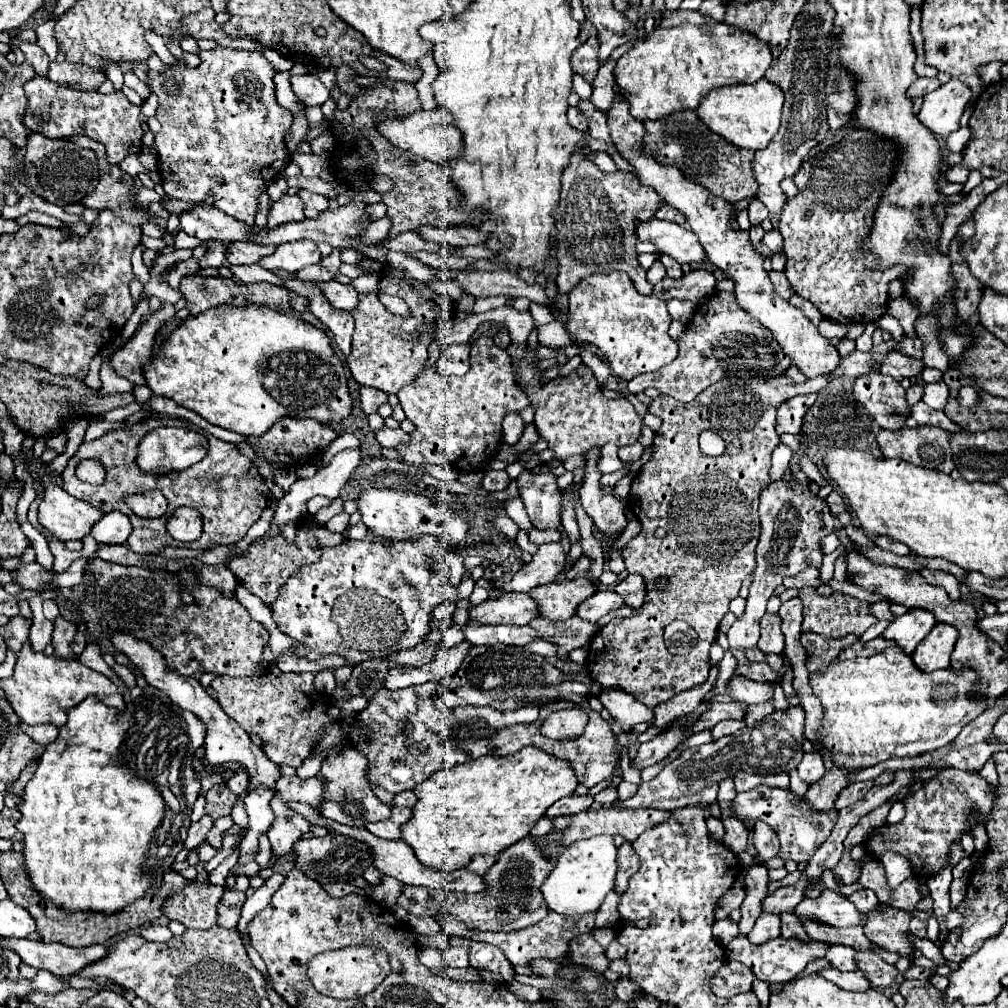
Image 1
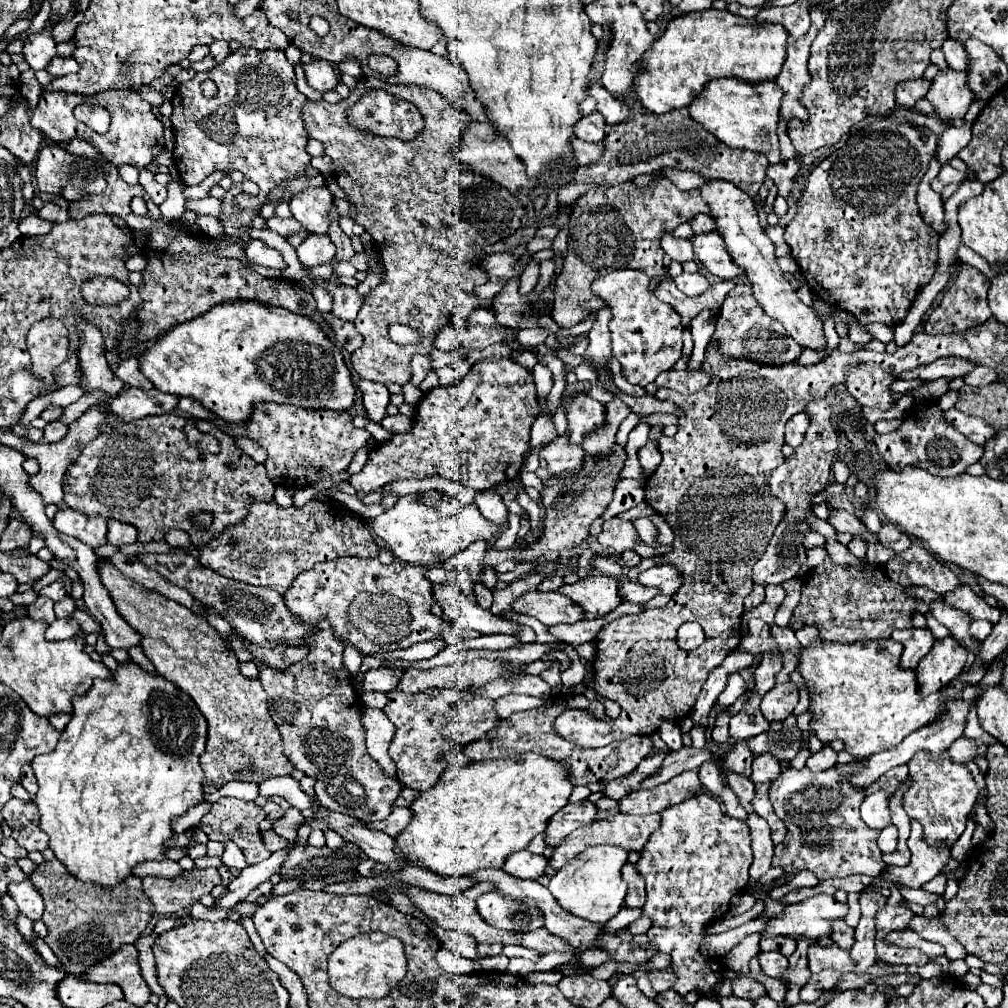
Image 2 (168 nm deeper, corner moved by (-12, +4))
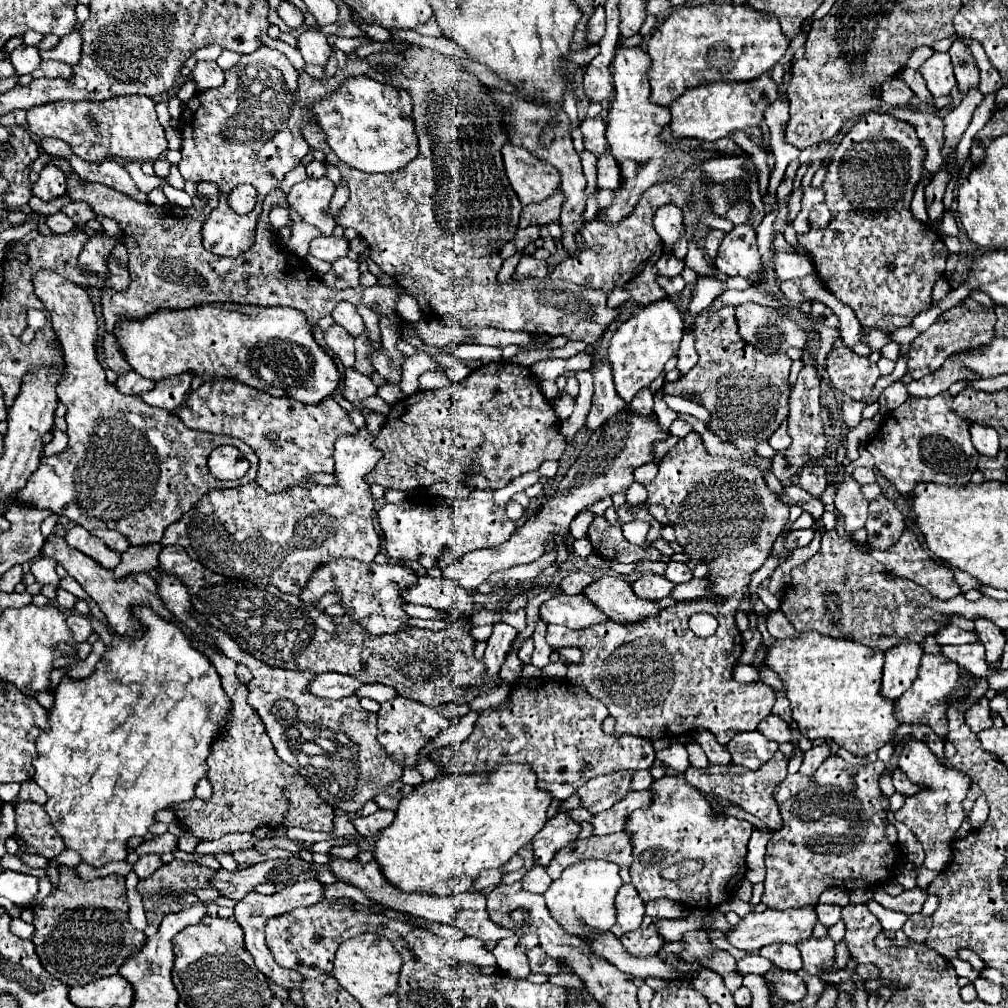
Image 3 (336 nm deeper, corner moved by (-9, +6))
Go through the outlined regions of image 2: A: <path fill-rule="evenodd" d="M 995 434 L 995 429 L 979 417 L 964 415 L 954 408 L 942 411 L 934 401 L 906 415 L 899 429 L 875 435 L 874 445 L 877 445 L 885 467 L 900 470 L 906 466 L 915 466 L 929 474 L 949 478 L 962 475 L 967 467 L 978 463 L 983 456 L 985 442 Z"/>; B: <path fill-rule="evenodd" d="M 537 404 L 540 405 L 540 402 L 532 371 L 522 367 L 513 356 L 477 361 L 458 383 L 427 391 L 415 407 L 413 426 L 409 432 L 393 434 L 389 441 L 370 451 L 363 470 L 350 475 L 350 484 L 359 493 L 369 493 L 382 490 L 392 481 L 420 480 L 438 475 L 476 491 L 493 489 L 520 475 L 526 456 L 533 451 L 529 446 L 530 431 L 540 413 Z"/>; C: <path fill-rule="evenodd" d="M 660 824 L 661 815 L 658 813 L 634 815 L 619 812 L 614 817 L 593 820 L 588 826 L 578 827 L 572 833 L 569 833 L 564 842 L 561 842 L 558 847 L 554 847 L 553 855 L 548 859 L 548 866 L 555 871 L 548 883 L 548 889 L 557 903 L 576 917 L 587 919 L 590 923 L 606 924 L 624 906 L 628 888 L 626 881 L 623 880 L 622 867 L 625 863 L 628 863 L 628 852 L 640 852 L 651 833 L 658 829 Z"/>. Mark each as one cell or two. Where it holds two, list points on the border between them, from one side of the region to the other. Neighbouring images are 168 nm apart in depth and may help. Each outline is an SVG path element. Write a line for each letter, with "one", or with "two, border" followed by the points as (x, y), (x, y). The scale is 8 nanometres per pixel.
A: two, border (942, 411), (941, 414), (962, 434), (982, 446)
B: one
C: two, border (627, 852), (622, 846), (618, 845), (592, 845), (573, 856), (555, 872)

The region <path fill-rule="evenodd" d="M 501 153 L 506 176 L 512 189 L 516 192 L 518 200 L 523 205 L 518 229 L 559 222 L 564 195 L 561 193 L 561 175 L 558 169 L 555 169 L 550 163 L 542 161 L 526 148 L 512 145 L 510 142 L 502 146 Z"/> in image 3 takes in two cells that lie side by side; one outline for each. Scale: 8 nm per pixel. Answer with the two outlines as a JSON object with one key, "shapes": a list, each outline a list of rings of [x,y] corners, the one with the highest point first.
{"shapes":[[[[509,142],[502,146],[501,153],[506,176],[521,205],[540,203],[561,190],[561,175],[558,169],[526,148]]],[[[559,190],[548,200],[523,206],[518,229],[524,229],[531,225],[546,226],[550,222],[559,222],[563,204],[564,195]]]]}

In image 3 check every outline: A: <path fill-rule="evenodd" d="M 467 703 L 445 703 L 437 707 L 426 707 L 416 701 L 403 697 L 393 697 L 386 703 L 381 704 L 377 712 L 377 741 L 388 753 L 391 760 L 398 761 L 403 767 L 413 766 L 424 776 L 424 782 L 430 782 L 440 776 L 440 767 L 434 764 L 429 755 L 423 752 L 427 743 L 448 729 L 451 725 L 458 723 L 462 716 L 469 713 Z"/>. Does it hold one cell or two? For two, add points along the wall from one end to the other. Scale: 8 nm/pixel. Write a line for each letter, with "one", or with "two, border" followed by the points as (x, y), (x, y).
A: one

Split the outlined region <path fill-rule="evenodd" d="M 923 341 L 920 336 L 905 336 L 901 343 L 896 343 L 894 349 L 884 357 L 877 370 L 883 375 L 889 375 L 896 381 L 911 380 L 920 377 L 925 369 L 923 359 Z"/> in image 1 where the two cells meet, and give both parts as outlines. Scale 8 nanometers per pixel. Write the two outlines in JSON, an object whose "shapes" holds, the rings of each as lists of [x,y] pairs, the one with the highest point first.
{"shapes":[[[[914,334],[914,336],[905,336],[901,343],[896,343],[893,350],[907,355],[909,358],[921,360],[923,359],[923,345],[920,336]]],[[[894,350],[884,357],[877,368],[878,372],[889,375],[898,382],[903,381],[903,379],[911,380],[913,377],[920,377],[923,369],[925,369],[923,361],[909,358]]]]}

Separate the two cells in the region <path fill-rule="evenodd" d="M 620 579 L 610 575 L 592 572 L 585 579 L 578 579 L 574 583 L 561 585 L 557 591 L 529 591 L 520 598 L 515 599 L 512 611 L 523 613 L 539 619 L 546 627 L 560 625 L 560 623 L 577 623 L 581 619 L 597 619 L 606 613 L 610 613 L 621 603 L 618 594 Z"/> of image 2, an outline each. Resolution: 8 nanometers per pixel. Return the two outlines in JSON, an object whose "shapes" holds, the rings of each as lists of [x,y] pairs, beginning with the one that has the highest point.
{"shapes":[[[[592,572],[585,579],[561,585],[557,591],[582,609],[585,620],[592,620],[610,613],[621,603],[619,581],[616,577]]],[[[558,591],[524,593],[513,601],[512,611],[535,617],[546,627],[573,624],[584,619],[582,609]]]]}

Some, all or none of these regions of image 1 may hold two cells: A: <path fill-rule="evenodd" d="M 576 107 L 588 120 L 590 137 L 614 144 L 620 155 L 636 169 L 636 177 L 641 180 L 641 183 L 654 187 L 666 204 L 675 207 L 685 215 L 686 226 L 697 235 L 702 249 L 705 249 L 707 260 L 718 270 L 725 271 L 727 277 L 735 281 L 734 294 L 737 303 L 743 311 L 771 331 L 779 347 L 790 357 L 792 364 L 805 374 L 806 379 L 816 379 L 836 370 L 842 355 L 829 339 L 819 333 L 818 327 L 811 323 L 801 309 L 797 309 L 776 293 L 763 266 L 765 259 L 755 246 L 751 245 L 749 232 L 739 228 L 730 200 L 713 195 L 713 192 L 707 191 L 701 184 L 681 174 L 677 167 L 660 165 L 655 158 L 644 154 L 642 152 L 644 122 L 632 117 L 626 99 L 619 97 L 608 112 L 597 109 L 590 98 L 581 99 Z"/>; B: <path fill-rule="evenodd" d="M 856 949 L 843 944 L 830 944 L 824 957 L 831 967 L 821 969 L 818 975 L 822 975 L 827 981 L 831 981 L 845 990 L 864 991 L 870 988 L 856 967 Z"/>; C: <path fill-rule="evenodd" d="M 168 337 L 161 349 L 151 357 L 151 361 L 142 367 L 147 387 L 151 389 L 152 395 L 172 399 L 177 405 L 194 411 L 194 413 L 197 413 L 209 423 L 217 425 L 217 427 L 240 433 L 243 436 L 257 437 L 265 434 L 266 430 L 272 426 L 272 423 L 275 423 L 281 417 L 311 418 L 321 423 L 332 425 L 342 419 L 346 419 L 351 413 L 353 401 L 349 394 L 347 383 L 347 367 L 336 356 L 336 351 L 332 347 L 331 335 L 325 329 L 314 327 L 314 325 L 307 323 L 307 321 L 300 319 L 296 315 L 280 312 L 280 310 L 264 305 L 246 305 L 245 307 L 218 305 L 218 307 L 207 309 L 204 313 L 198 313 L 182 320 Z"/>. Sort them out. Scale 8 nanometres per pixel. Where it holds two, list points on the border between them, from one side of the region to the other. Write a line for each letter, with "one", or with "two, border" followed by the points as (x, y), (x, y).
A: two, border (606, 112), (606, 123), (612, 143)
B: two, border (831, 967), (842, 971), (856, 970)
C: one

